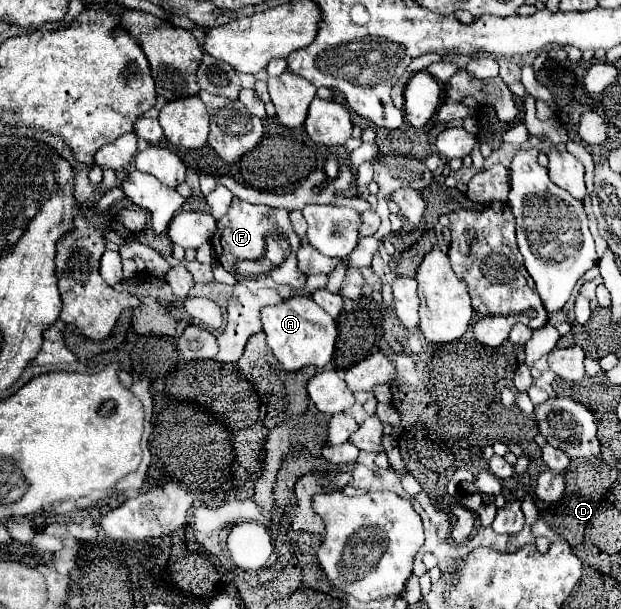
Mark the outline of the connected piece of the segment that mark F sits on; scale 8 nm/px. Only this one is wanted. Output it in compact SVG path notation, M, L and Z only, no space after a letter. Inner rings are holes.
M235 197L231 211L227 215L223 215L223 219L217 221L217 231L211 239L211 245L215 249L217 261L221 263L221 259L223 259L223 267L251 291L259 291L263 287L277 289L281 285L301 289L305 285L305 277L297 269L297 251L301 247L301 237L295 235L285 209L273 209L267 205L251 205L251 203L245 203ZM269 237L285 239L289 243L289 251L277 267L275 265L271 267L271 263L265 259L265 245L267 245Z

